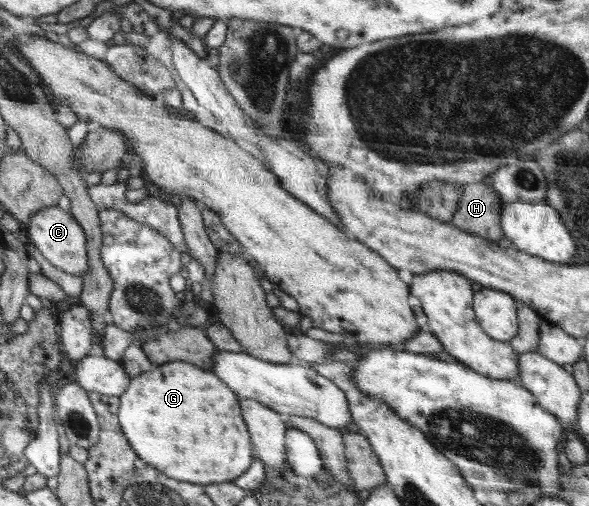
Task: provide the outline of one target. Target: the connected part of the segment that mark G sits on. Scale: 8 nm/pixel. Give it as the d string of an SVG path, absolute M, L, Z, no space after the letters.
M188 362L155 365L131 379L120 396L120 424L126 439L146 463L172 479L200 486L232 482L241 478L253 463L252 445L242 416L239 396L213 371Z

